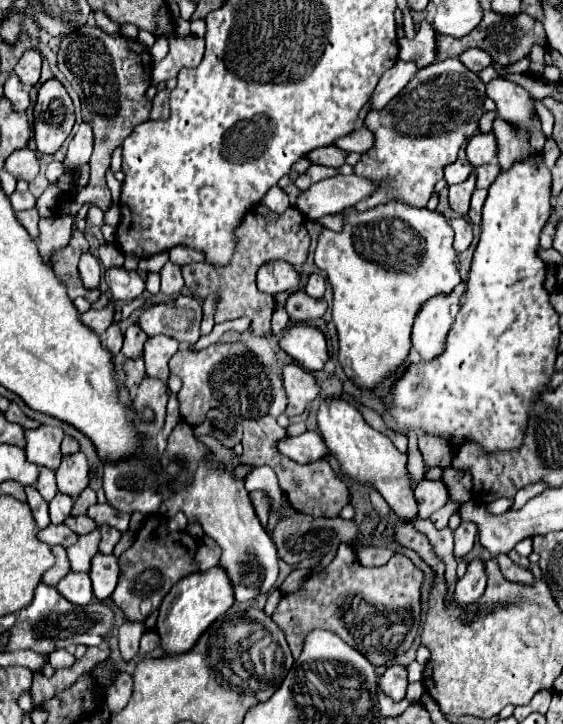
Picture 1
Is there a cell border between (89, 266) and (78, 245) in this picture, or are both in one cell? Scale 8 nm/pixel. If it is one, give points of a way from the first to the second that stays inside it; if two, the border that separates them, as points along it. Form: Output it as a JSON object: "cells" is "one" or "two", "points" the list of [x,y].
{"cells":"two","points":[[89,251],[81,256],[80,262],[78,263],[78,271],[81,275],[85,288],[88,288],[89,290],[98,289]]}

